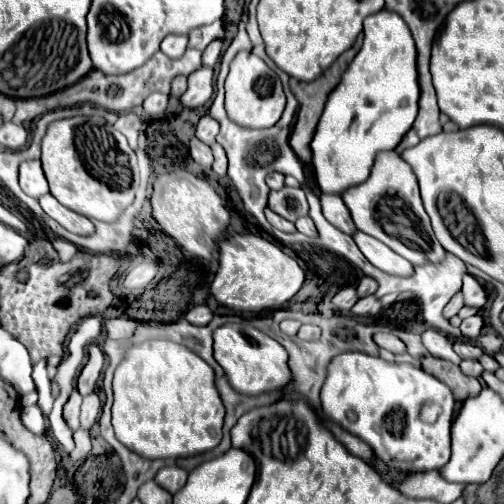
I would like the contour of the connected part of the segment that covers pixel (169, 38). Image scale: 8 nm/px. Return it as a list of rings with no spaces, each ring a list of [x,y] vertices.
[[[166,35],[160,49],[170,57],[170,59],[178,59],[184,55],[188,45],[188,35]]]

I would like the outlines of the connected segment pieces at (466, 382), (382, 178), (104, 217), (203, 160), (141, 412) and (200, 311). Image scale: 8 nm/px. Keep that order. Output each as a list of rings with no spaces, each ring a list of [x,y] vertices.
[[[426,355],[420,359],[420,365],[426,373],[430,373],[436,379],[440,379],[442,383],[446,383],[452,389],[456,401],[464,401],[466,397],[474,397],[482,389],[480,381],[476,377],[464,375],[458,365],[452,365],[444,359],[436,359],[432,355]]]
[[[396,151],[380,153],[380,157],[376,157],[370,177],[364,183],[344,191],[342,199],[344,199],[346,207],[350,209],[358,231],[364,231],[364,233],[380,239],[392,251],[406,257],[412,265],[436,263],[436,261],[444,259],[446,251],[434,237],[430,219],[422,207],[416,177]]]
[[[72,117],[72,119],[62,119],[54,121],[48,125],[48,131],[42,139],[42,169],[44,175],[50,183],[50,193],[68,209],[86,215],[88,219],[98,219],[98,221],[116,221],[122,211],[132,203],[134,199],[134,187],[128,189],[112,189],[106,183],[98,181],[96,177],[90,175],[90,171],[84,167],[76,145],[74,145],[74,129],[80,123],[88,123],[90,117]]]
[[[196,137],[190,141],[190,155],[192,155],[192,159],[194,159],[198,165],[202,165],[202,167],[206,167],[206,169],[210,169],[212,163],[214,163],[214,157],[212,157],[210,147],[204,145],[204,143],[202,143],[200,139],[196,139]]]
[[[152,339],[134,345],[126,351],[124,361],[114,373],[114,405],[112,405],[112,425],[116,439],[124,443],[130,451],[140,453],[148,459],[174,459],[192,457],[214,449],[222,441],[224,425],[224,403],[214,383],[214,371],[206,361],[200,361],[196,353],[184,349],[168,339]]]
[[[206,305],[192,307],[192,309],[186,313],[186,321],[192,323],[192,325],[208,325],[210,319],[212,319],[212,311],[210,311]]]

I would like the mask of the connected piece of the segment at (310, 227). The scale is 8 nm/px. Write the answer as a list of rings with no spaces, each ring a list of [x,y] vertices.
[[[310,217],[298,219],[298,221],[296,221],[296,229],[298,229],[300,233],[308,235],[308,237],[318,237],[318,231],[316,231],[316,227],[314,227],[314,223],[312,223]]]

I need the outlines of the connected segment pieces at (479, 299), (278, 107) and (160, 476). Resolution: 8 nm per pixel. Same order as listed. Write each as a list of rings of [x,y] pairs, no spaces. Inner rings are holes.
[[[464,275],[462,293],[464,293],[464,305],[480,309],[486,303],[486,293],[484,293],[484,289],[480,287],[480,283],[472,275]]]
[[[240,51],[230,63],[230,73],[226,77],[226,111],[232,121],[244,127],[264,129],[276,125],[286,107],[286,97],[278,75],[254,53]]]
[[[162,467],[162,469],[156,473],[154,481],[156,481],[162,489],[166,489],[168,493],[174,495],[176,491],[180,491],[180,489],[184,487],[186,477],[188,477],[188,473],[186,473],[184,469],[180,469],[180,467]]]

